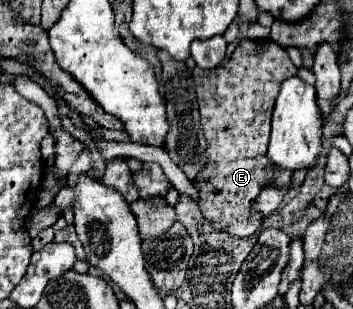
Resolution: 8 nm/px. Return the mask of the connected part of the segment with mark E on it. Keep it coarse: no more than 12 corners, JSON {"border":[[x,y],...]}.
{"border":[[270,39],[194,69],[208,163],[194,181],[216,231],[250,237],[278,85],[296,75]]}

